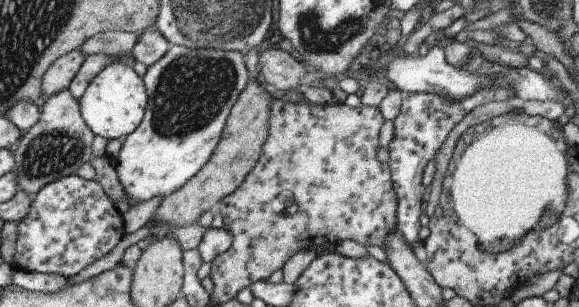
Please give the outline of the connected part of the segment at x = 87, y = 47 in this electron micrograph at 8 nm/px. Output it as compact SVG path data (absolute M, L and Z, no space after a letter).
M105 31L88 38L80 46L80 51L86 55L104 52L108 55L120 55L133 50L139 35L123 31Z

